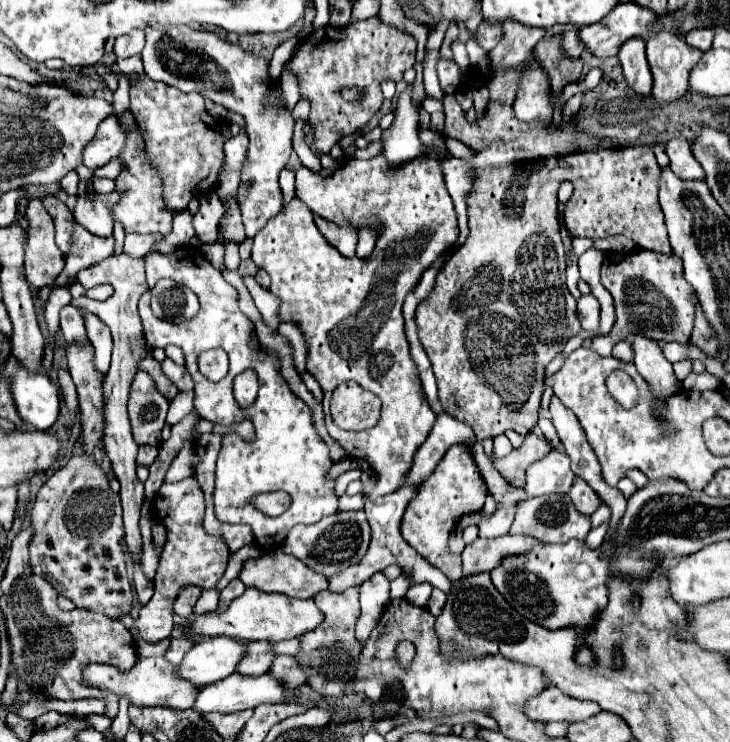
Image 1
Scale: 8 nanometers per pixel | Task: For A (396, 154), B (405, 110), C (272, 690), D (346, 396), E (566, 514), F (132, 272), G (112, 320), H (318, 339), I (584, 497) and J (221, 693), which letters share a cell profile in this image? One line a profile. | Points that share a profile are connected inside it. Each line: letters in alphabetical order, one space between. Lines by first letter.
A B
C J
D
E
F G
H
I

